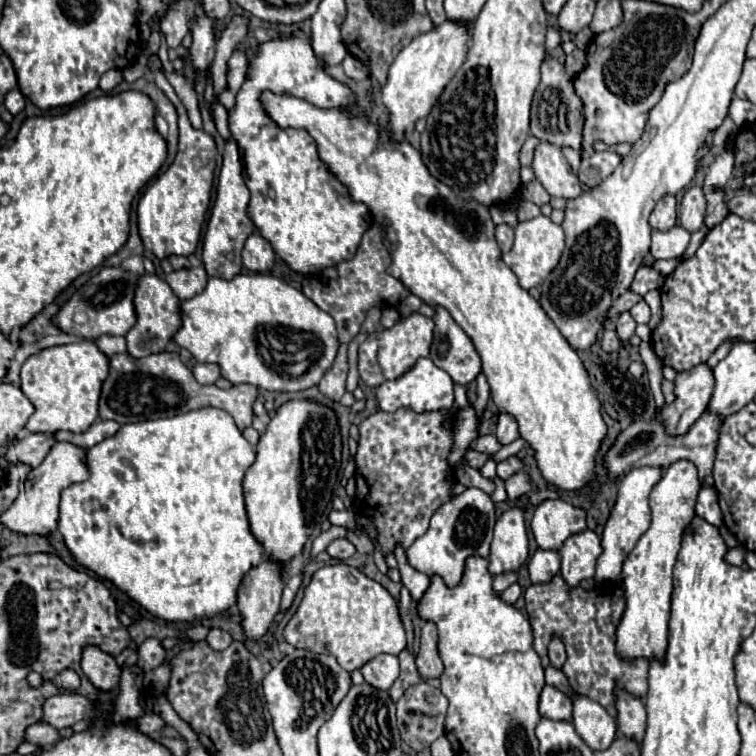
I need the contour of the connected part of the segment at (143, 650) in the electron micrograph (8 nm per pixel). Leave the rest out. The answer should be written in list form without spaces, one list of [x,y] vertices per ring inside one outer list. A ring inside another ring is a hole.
[[[147,638],[141,646],[139,646],[139,660],[137,666],[143,672],[149,672],[153,668],[157,668],[159,664],[165,662],[165,650],[161,648],[161,644],[155,638]]]

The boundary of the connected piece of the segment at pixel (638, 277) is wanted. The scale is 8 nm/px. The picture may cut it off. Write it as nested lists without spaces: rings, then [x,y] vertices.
[[[641,266],[635,274],[631,290],[637,294],[647,294],[649,290],[661,290],[663,282],[665,282],[665,274],[661,274],[651,266]]]

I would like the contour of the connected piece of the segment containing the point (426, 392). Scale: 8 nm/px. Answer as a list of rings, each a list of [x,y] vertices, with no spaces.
[[[419,358],[403,376],[387,380],[377,388],[377,404],[383,412],[395,412],[397,408],[411,408],[413,412],[431,412],[453,406],[453,380],[437,368],[429,358]]]

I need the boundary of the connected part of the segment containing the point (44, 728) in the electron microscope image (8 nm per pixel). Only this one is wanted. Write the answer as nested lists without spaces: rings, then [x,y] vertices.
[[[39,722],[39,724],[33,724],[33,726],[27,728],[25,738],[27,738],[29,742],[41,746],[41,748],[47,748],[47,746],[53,746],[53,744],[61,738],[61,734],[59,734],[57,728],[49,726],[49,724],[45,724],[45,722]]]

